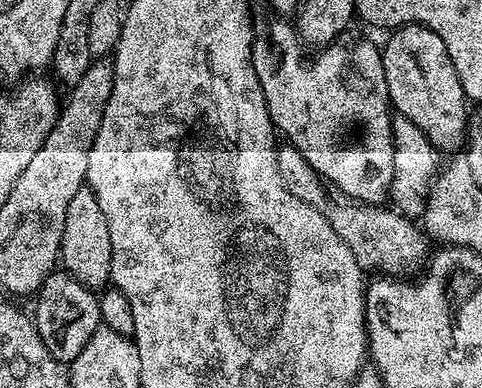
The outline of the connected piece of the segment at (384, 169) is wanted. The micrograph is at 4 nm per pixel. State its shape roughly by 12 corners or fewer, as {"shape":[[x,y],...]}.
{"shape":[[252,43],[273,127],[353,200],[392,184],[381,47]]}

